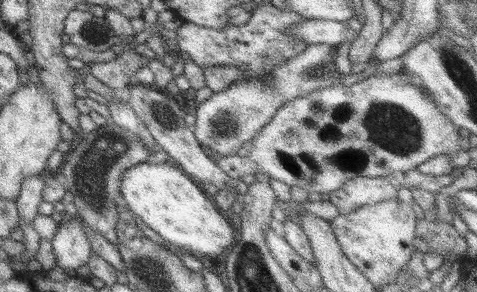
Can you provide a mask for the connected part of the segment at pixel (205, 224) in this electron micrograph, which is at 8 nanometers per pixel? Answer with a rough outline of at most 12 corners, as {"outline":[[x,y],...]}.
{"outline":[[171,162],[126,170],[120,203],[159,239],[215,258],[236,230]]}

